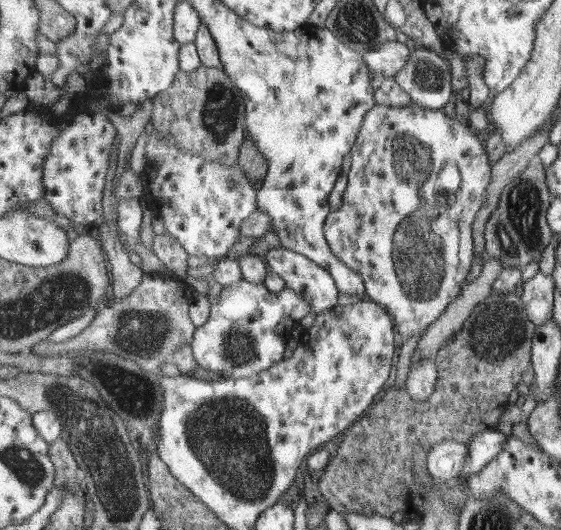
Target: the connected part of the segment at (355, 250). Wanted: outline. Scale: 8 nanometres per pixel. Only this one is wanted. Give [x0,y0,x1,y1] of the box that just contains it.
[325,104,493,338]

